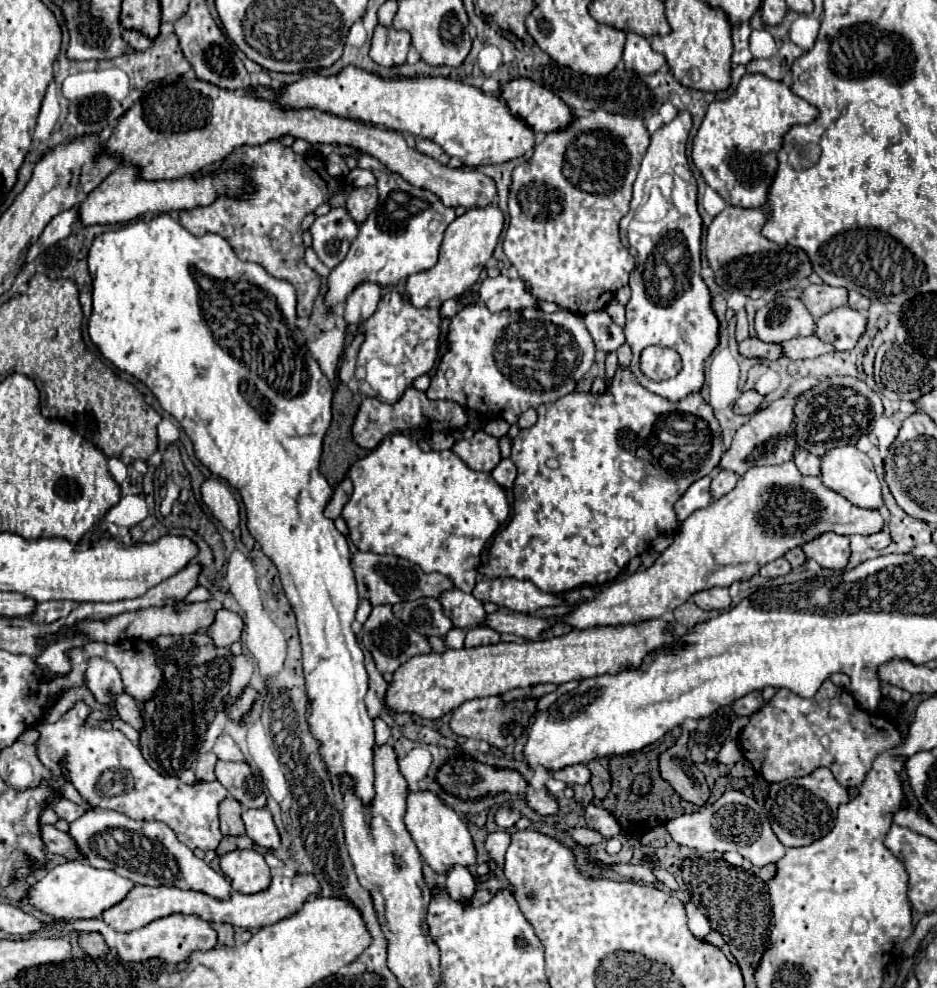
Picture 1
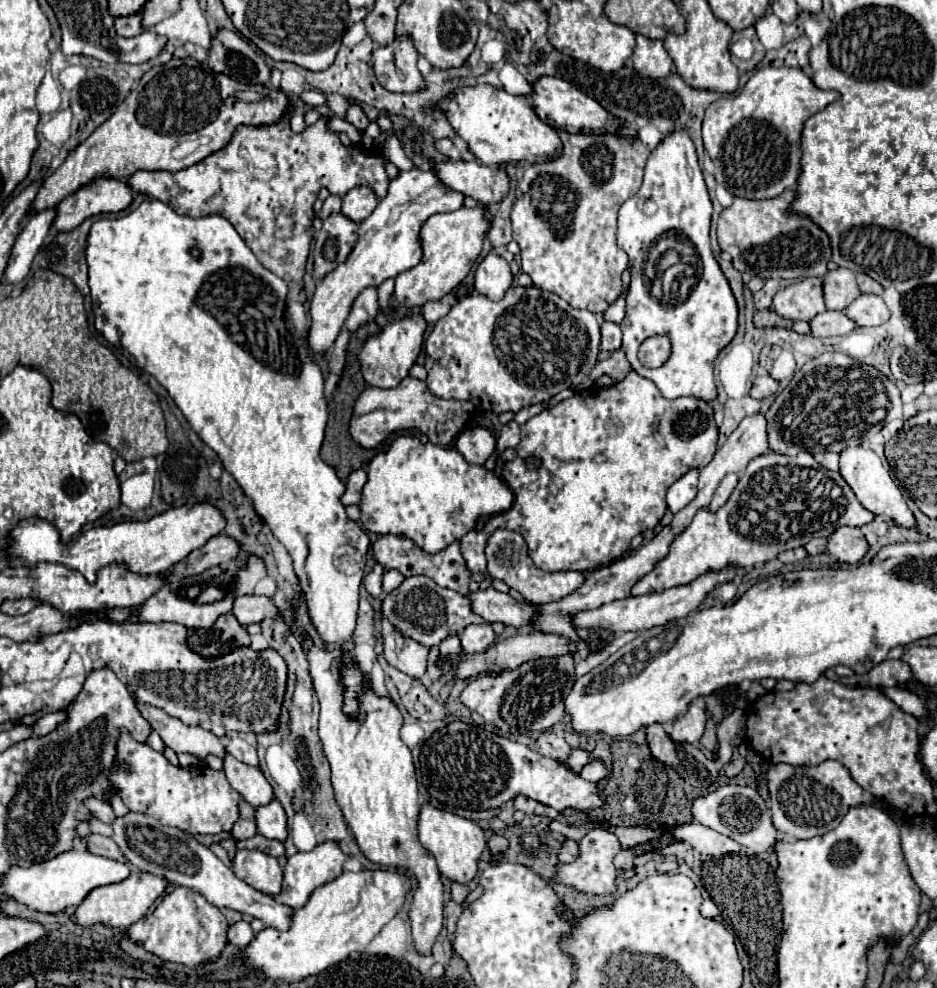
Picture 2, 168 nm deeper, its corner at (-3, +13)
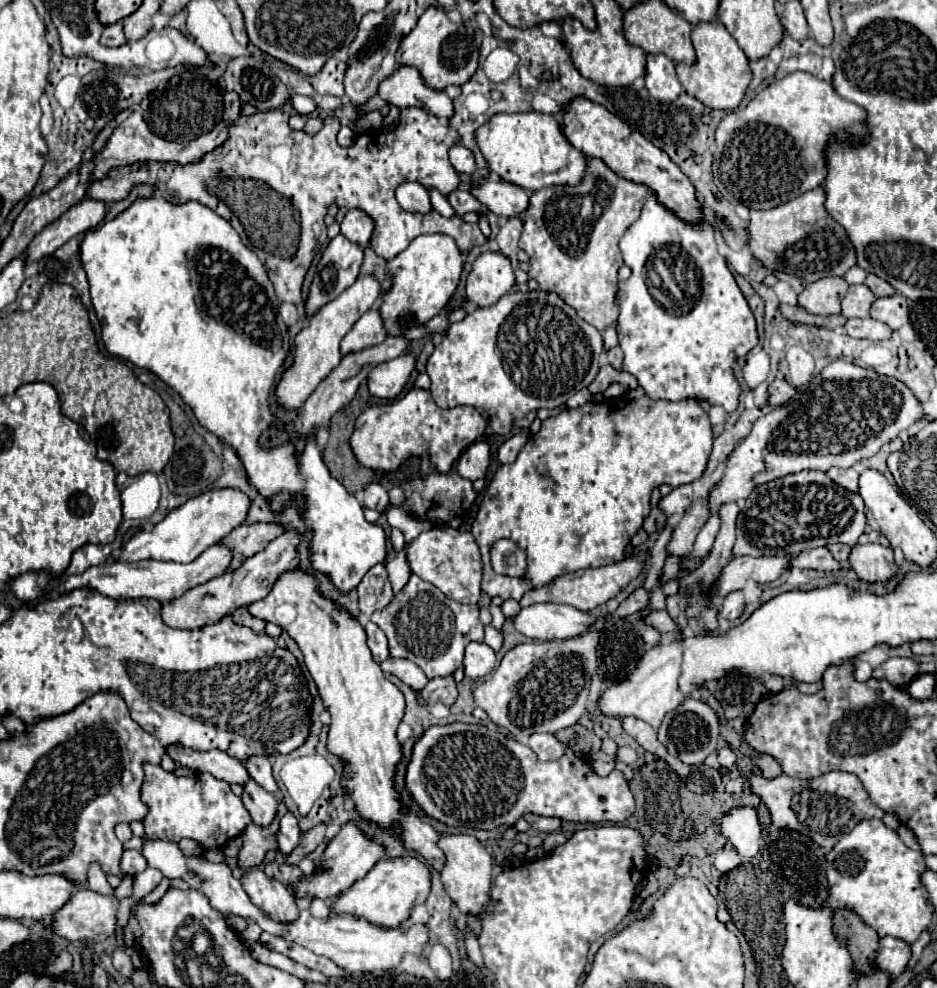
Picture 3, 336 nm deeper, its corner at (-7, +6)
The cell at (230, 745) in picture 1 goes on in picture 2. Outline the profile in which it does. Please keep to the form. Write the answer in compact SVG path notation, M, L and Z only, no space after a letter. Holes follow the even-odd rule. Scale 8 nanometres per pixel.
M231 735L229 737L229 743L227 743L227 753L233 755L237 761L241 763L247 763L251 767L257 767L259 765L259 759L257 759L257 751L255 747L251 747L241 735Z

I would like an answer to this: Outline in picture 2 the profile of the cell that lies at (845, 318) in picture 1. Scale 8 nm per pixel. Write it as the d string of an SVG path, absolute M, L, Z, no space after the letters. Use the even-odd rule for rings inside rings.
M859 295L847 309L845 313L859 325L859 327L873 327L881 325L891 317L889 307L879 295Z

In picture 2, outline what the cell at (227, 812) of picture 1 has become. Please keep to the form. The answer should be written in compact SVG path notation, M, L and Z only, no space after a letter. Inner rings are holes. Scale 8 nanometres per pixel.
M241 801L241 803L239 803L239 819L237 819L237 823L233 825L231 835L233 835L237 841L245 841L245 839L257 835L255 809L253 809L247 801Z

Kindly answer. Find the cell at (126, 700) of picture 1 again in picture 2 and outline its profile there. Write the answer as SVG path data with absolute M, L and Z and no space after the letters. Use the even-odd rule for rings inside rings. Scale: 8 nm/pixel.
M137 705L141 715L151 723L151 727L161 735L167 747L171 747L175 753L191 753L197 759L205 759L207 755L215 755L219 759L225 759L227 749L225 743L215 737L213 733L201 729L201 727L189 727L183 725L179 719L169 717L163 709L149 707L149 705Z

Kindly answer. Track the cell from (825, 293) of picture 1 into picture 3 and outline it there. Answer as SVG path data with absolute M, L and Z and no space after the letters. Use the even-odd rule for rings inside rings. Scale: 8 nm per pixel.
M865 284L849 286L845 298L841 300L841 314L845 318L867 318L873 302L875 302L875 296Z

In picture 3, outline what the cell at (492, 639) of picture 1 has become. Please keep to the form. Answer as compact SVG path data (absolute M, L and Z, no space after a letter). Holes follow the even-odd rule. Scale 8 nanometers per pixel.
M471 642L465 648L463 666L465 666L465 676L471 680L489 674L493 670L495 662L497 662L495 650L491 646L487 646L485 642Z

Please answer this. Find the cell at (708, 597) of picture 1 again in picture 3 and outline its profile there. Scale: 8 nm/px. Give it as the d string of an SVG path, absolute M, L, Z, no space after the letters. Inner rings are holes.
M731 592L725 596L723 600L723 608L721 608L721 614L729 620L735 620L743 614L743 592Z

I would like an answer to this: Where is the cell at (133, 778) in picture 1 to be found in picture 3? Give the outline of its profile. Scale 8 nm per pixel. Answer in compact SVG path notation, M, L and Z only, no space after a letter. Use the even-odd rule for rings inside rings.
M149 762L143 766L143 770L145 780L141 786L141 802L149 808L147 816L143 818L145 836L149 838L167 838L171 842L179 842L181 838L193 838L205 850L223 848L251 822L247 808L243 806L241 798L231 792L229 784L213 778L209 773L179 777Z

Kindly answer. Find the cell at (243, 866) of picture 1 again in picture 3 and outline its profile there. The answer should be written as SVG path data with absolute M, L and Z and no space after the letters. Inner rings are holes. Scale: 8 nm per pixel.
M261 866L249 868L241 876L241 884L251 902L255 902L255 906L265 910L271 918L279 922L291 922L299 916L299 908L291 890L279 880L269 878Z

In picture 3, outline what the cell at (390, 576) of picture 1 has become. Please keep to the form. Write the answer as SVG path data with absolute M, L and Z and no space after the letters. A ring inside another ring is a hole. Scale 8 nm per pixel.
M431 528L423 534L419 534L407 548L405 548L407 562L411 566L411 572L423 578L425 582L431 582L437 586L447 598L461 602L461 604L475 604L481 594L481 554L475 546L475 538L471 532L463 530L443 530L443 528Z

